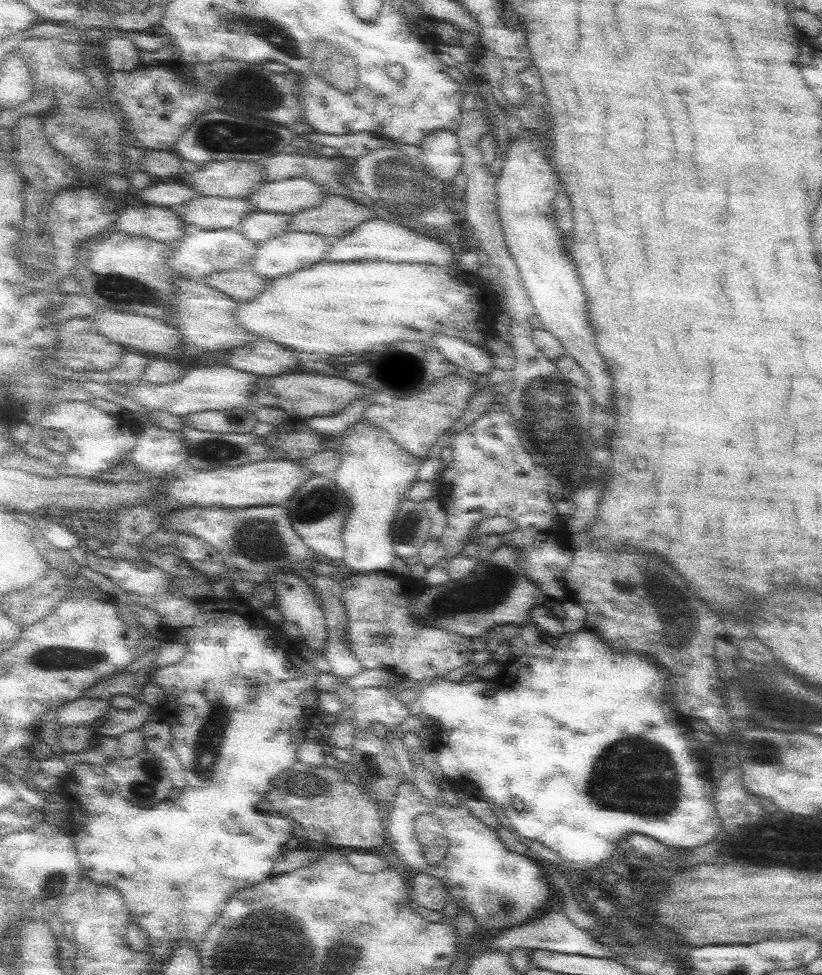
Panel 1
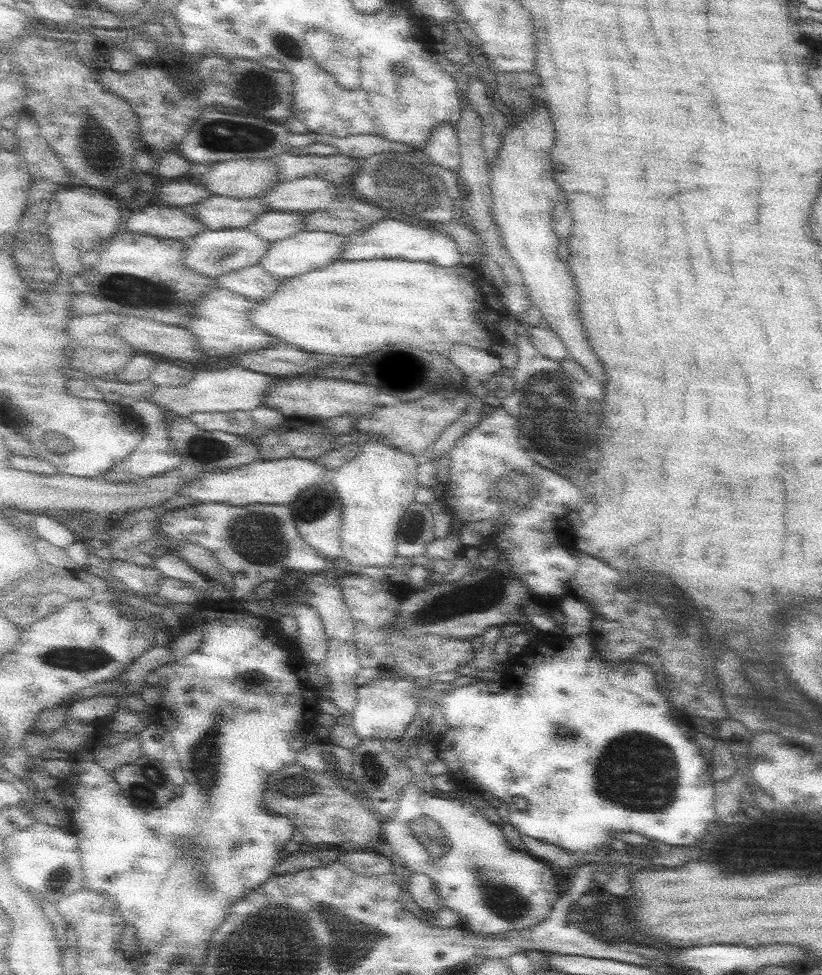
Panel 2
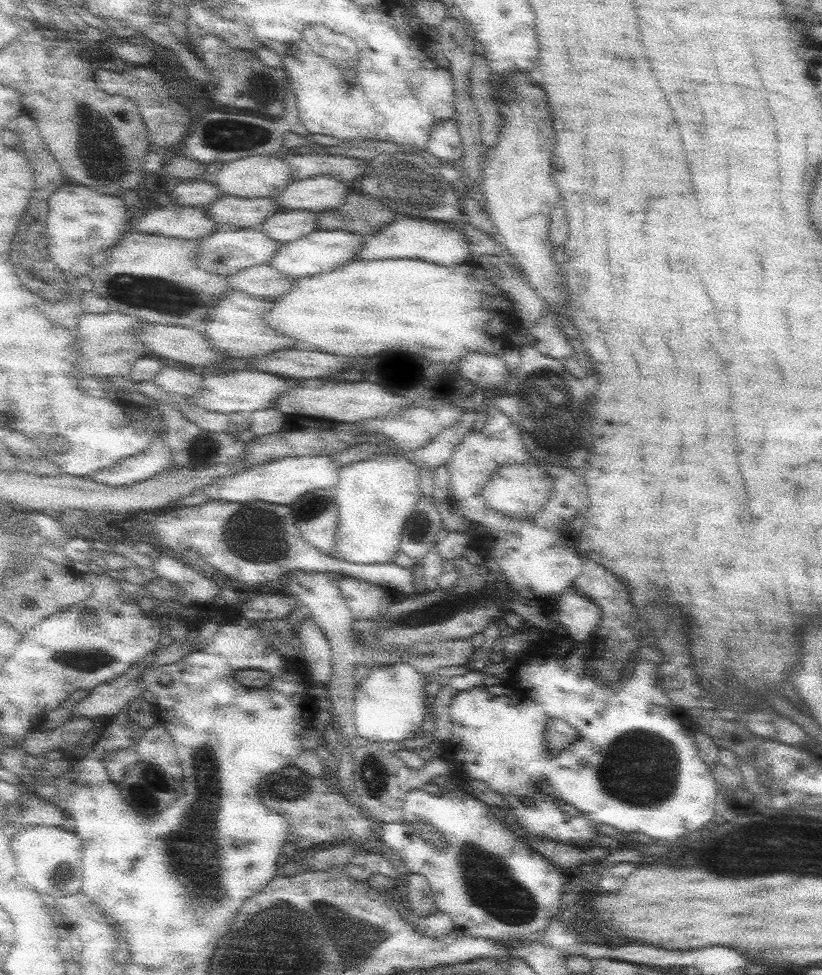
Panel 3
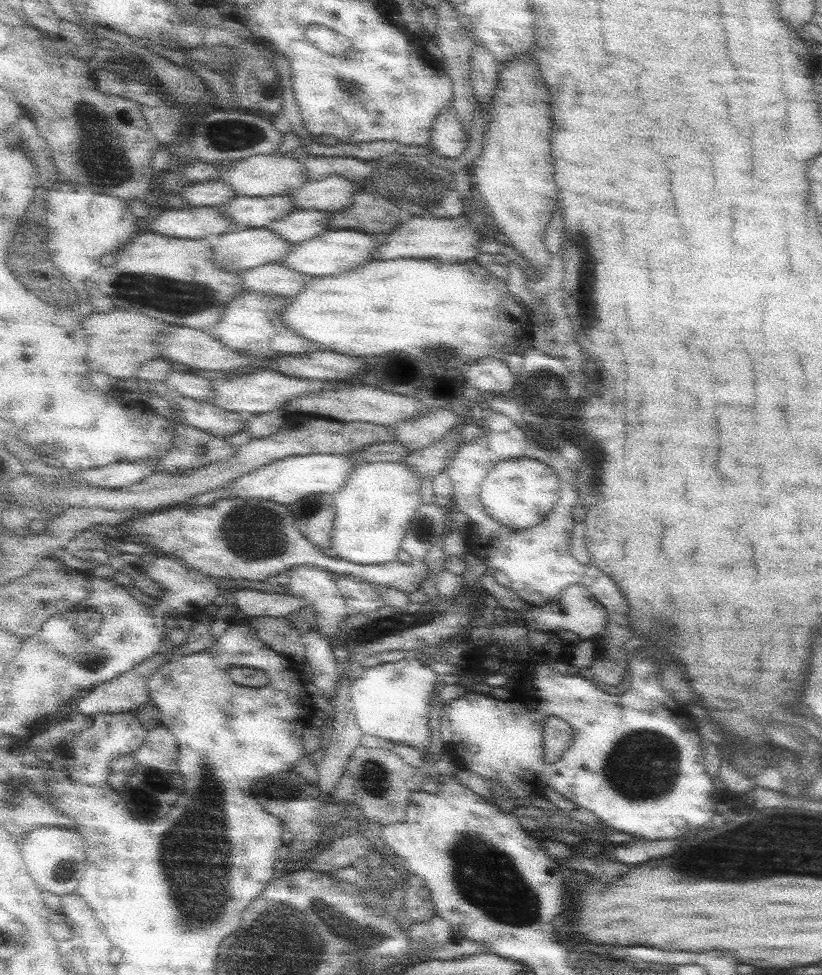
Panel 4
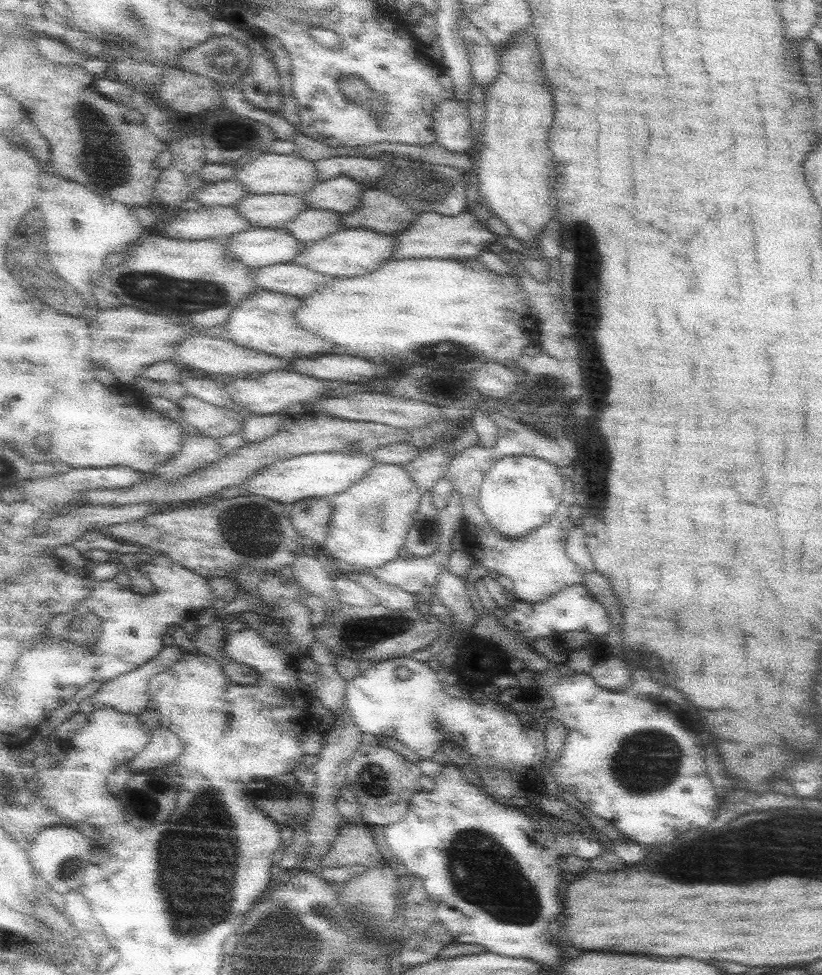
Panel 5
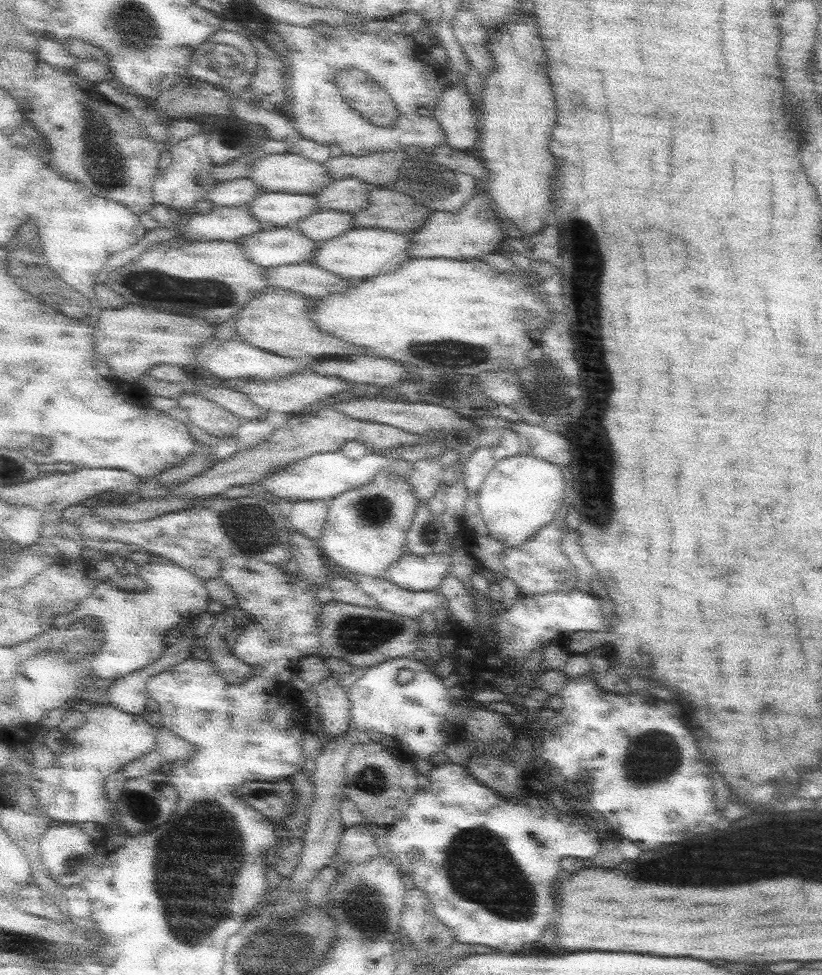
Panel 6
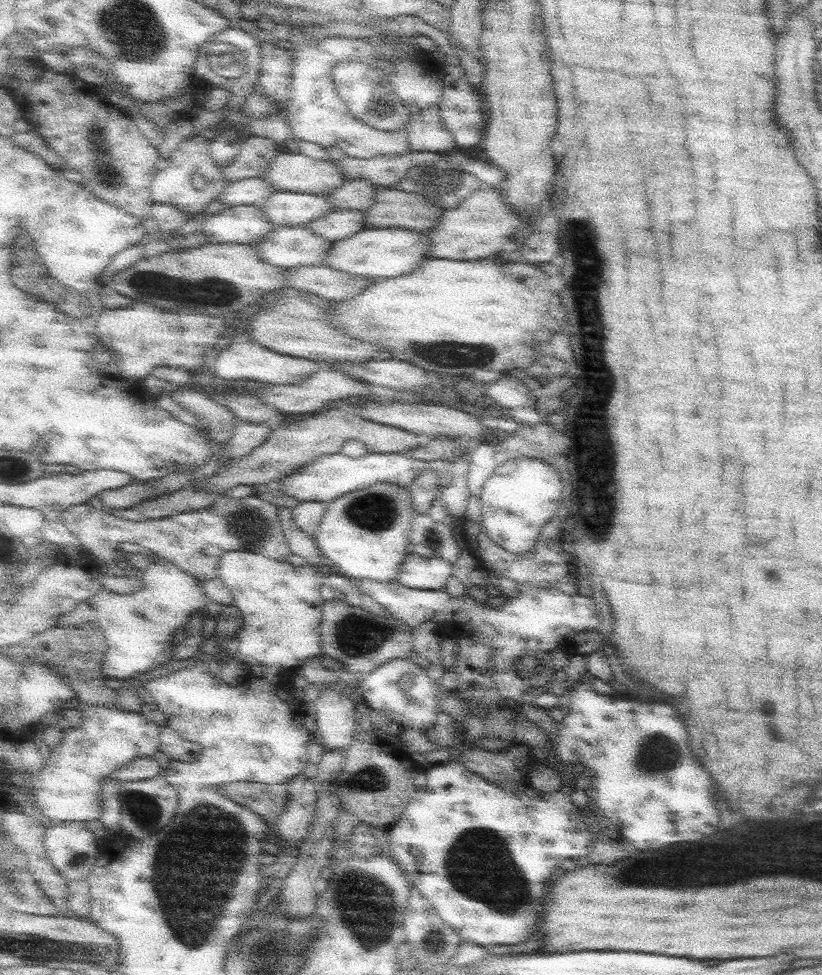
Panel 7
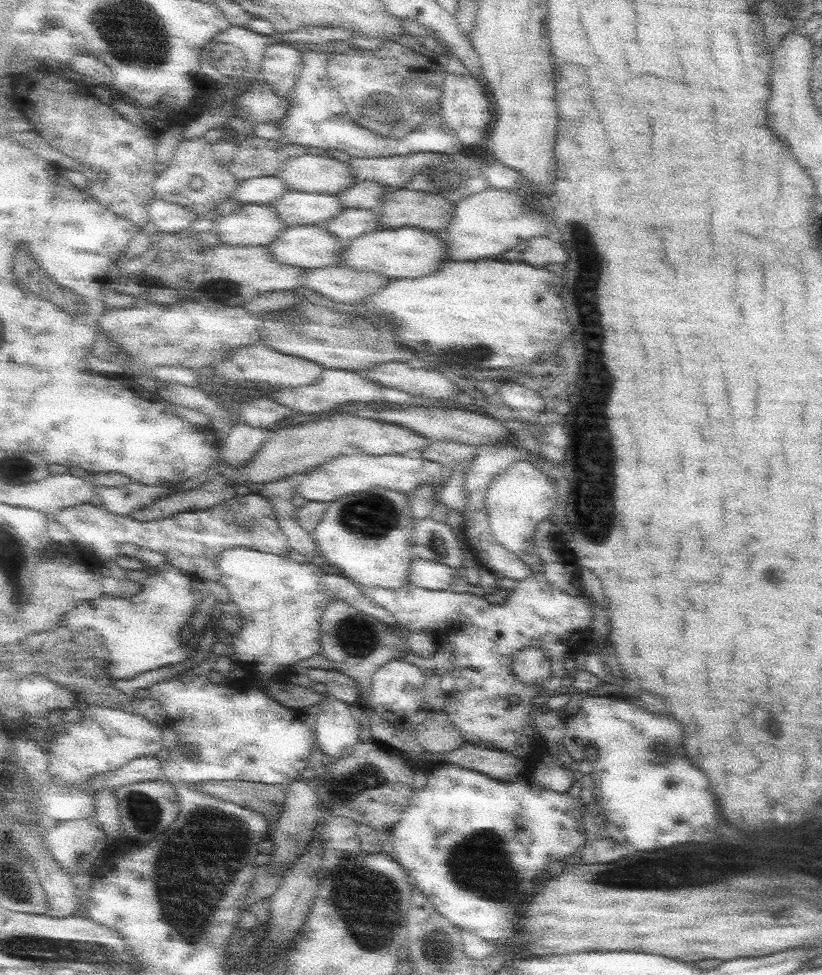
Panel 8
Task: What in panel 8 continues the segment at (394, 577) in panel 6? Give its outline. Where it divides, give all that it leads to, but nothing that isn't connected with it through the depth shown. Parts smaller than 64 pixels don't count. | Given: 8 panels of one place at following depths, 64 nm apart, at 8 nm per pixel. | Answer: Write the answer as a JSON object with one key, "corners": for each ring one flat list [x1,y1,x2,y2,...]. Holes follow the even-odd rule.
{"corners":[[412,556,408,585,430,590,449,590,456,570,446,564]]}

